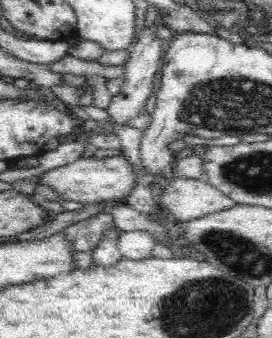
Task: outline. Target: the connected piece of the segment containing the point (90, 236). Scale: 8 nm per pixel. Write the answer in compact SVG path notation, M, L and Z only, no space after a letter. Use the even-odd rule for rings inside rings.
M100 213L92 218L71 224L62 230L74 252L92 254L102 234L109 229L117 229L110 214Z

